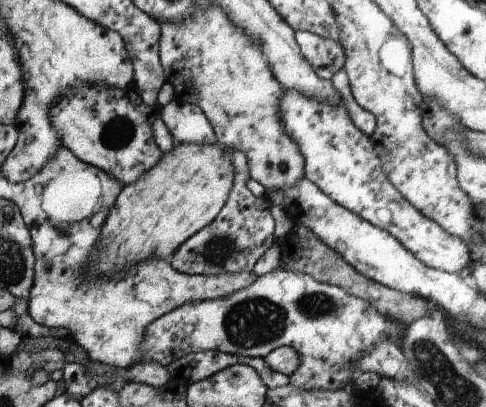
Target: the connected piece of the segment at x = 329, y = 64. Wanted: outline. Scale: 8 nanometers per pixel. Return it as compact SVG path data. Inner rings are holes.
M305 30L297 32L297 41L306 61L317 71L318 77L331 80L337 71L344 68L346 56L337 41L323 39Z

